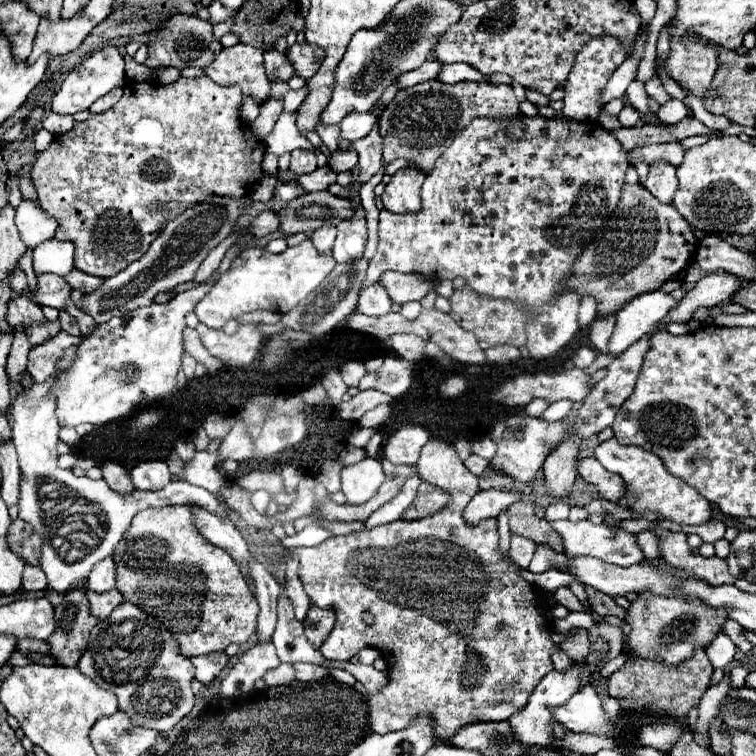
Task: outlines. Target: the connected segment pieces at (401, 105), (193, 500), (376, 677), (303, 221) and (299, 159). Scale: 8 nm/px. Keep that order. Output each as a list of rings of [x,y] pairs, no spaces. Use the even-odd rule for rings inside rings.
[[[441,80],[421,82],[417,86],[401,90],[391,104],[383,110],[379,120],[383,136],[383,160],[391,164],[397,158],[405,158],[419,172],[431,172],[435,160],[445,150],[445,138],[453,138],[459,128],[465,128],[475,118],[503,120],[519,114],[519,102],[509,84],[489,82],[459,82],[445,84]]]
[[[49,380],[47,384],[33,384],[33,388],[23,390],[13,400],[13,406],[11,406],[13,444],[17,448],[19,468],[21,468],[21,482],[19,482],[21,494],[19,494],[19,502],[17,502],[19,518],[25,520],[27,524],[31,524],[35,528],[35,532],[41,536],[41,558],[39,558],[39,562],[41,562],[43,572],[47,574],[49,588],[53,588],[55,592],[65,592],[75,580],[87,578],[97,562],[111,556],[111,552],[115,550],[115,544],[121,540],[121,536],[131,526],[133,516],[147,506],[191,504],[191,506],[205,508],[207,512],[213,512],[215,516],[219,516],[223,520],[233,520],[233,512],[225,504],[221,504],[215,494],[211,494],[205,488],[191,486],[183,480],[173,480],[163,490],[157,490],[157,492],[133,490],[129,494],[121,494],[121,492],[113,492],[105,480],[91,480],[87,476],[75,476],[71,470],[59,468],[59,464],[57,464],[59,426],[55,420],[55,400],[51,400],[51,384],[53,384],[53,380]]]
[[[329,661],[323,665],[324,668],[341,668],[347,670],[356,680],[362,682],[366,688],[367,694],[374,694],[388,682],[387,671],[378,671],[372,665],[364,665],[361,663],[350,663],[343,661]]]
[[[311,192],[291,200],[283,208],[281,234],[315,232],[321,226],[337,226],[341,220],[353,220],[355,206],[347,198],[333,196],[329,192]]]
[[[307,149],[294,150],[291,153],[290,170],[295,176],[303,176],[317,170],[317,156]]]

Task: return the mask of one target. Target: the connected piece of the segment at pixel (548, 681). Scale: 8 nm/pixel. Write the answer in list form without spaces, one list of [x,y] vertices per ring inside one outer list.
[[[581,660],[577,662],[575,666],[571,666],[567,672],[549,672],[541,682],[539,686],[533,690],[533,694],[529,696],[529,702],[509,718],[509,724],[511,724],[511,734],[521,742],[523,750],[529,752],[531,748],[545,748],[545,746],[551,746],[551,742],[555,740],[555,732],[553,728],[557,726],[557,720],[553,718],[553,708],[555,706],[561,706],[565,704],[577,690],[579,690],[579,668],[585,664],[587,660]]]

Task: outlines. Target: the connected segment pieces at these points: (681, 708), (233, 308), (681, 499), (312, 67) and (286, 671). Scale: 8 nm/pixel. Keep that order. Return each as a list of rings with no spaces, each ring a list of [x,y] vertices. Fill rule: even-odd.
[[[695,648],[693,656],[677,666],[667,666],[659,660],[649,660],[635,656],[623,664],[621,670],[617,670],[607,680],[607,692],[617,698],[631,698],[625,700],[623,712],[627,716],[631,712],[671,712],[671,716],[679,716],[679,720],[687,722],[687,712],[691,706],[697,706],[705,690],[709,688],[709,678],[713,674],[713,666],[707,660],[705,652]]]
[[[309,238],[281,254],[271,254],[265,248],[247,248],[233,260],[231,268],[217,280],[215,288],[211,288],[211,292],[195,306],[195,314],[199,322],[209,328],[223,328],[227,320],[255,310],[287,314],[327,278],[335,264],[331,254],[319,256]]]
[[[615,438],[601,442],[595,448],[595,458],[613,474],[619,474],[625,484],[625,494],[617,502],[621,508],[627,508],[635,512],[637,516],[655,512],[661,516],[661,520],[671,520],[683,526],[697,526],[711,520],[711,502],[699,492],[683,482],[681,478],[667,472],[663,460],[651,452],[645,452],[637,446],[621,446]]]
[[[295,44],[289,52],[287,52],[287,58],[289,62],[295,66],[295,76],[301,76],[301,78],[311,78],[317,68],[319,68],[319,56],[323,56],[317,48],[313,48],[311,44]]]
[[[279,664],[271,672],[267,672],[267,676],[263,676],[263,680],[267,682],[267,686],[291,684],[295,680],[295,668],[293,668],[293,664]]]

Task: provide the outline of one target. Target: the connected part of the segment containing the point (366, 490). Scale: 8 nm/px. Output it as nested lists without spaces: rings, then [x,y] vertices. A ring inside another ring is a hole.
[[[363,458],[357,464],[345,466],[341,470],[341,492],[347,498],[347,504],[359,506],[371,500],[381,484],[385,482],[385,472],[379,460]]]

